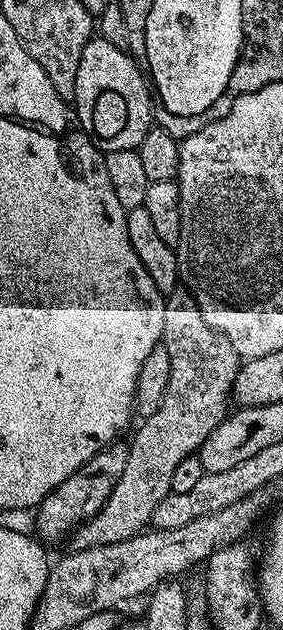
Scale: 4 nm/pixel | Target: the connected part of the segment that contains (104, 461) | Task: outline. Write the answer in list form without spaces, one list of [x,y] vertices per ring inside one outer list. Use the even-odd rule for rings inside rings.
[[[113,444],[95,454],[86,464],[82,464],[82,468],[78,468],[78,472],[74,472],[74,476],[62,480],[62,484],[58,484],[58,488],[54,488],[54,492],[50,492],[40,501],[40,505],[35,507],[35,537],[44,544],[60,542],[64,537],[65,541],[88,519],[93,518],[104,507],[106,500],[110,500],[110,492],[114,492],[114,484],[118,484],[122,471],[126,469],[127,455],[127,445]]]

